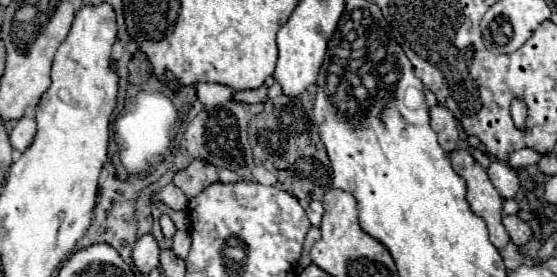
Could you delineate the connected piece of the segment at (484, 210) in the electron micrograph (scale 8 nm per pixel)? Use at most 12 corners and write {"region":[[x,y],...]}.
{"region":[[466,150],[448,156],[466,182],[470,210],[488,224],[490,242],[510,240],[502,226],[504,198]]}

